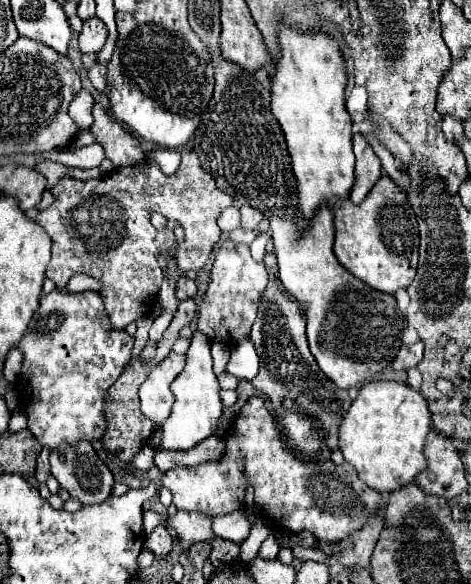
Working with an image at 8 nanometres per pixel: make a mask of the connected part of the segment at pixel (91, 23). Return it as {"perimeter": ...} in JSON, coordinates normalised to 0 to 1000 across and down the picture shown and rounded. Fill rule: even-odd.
{"perimeter":[[[210,29],[176,36],[176,53],[168,57],[168,84],[176,91],[210,91],[227,70],[227,46]]]}

